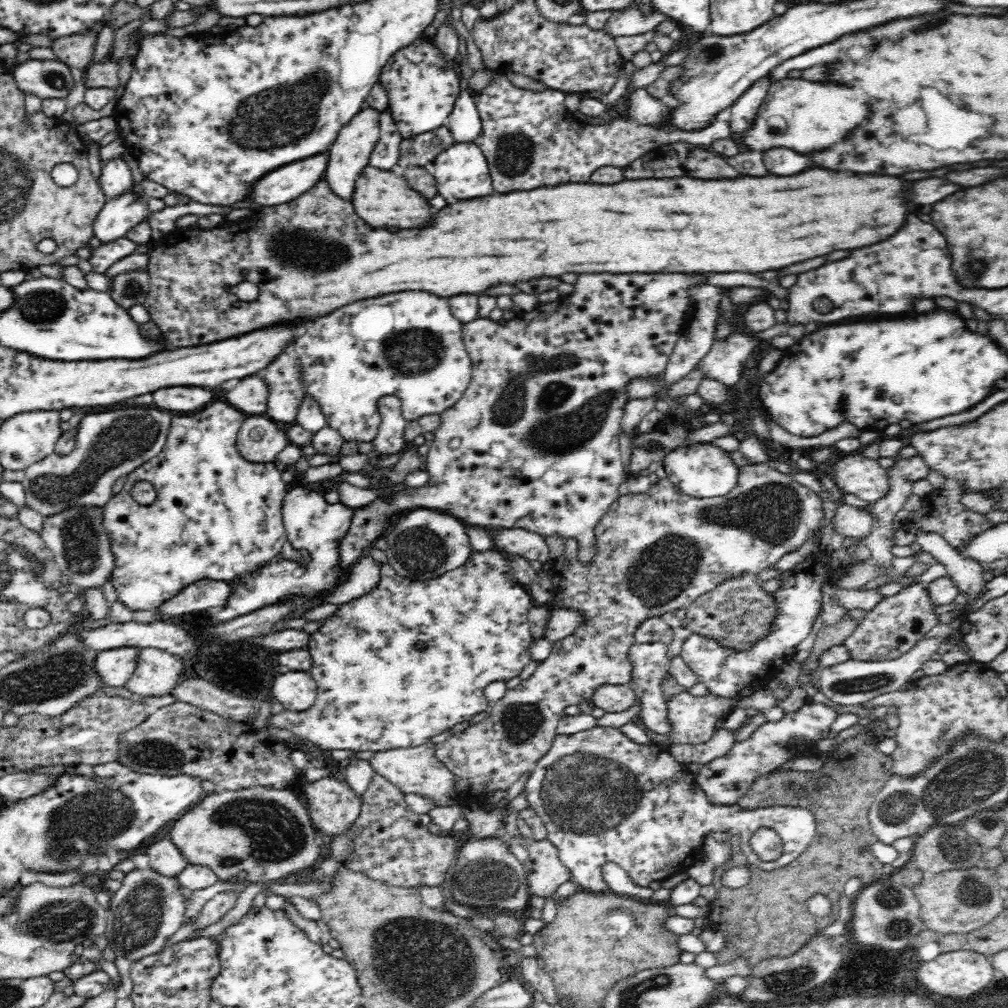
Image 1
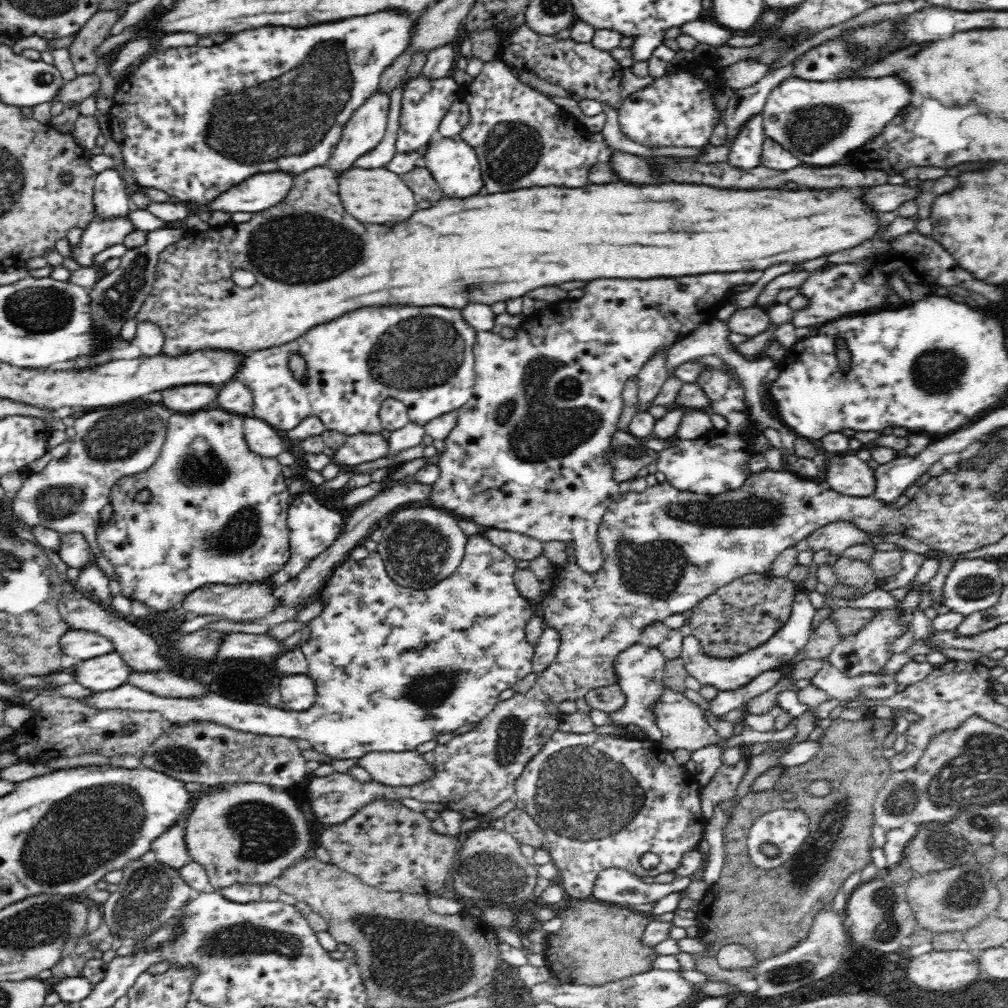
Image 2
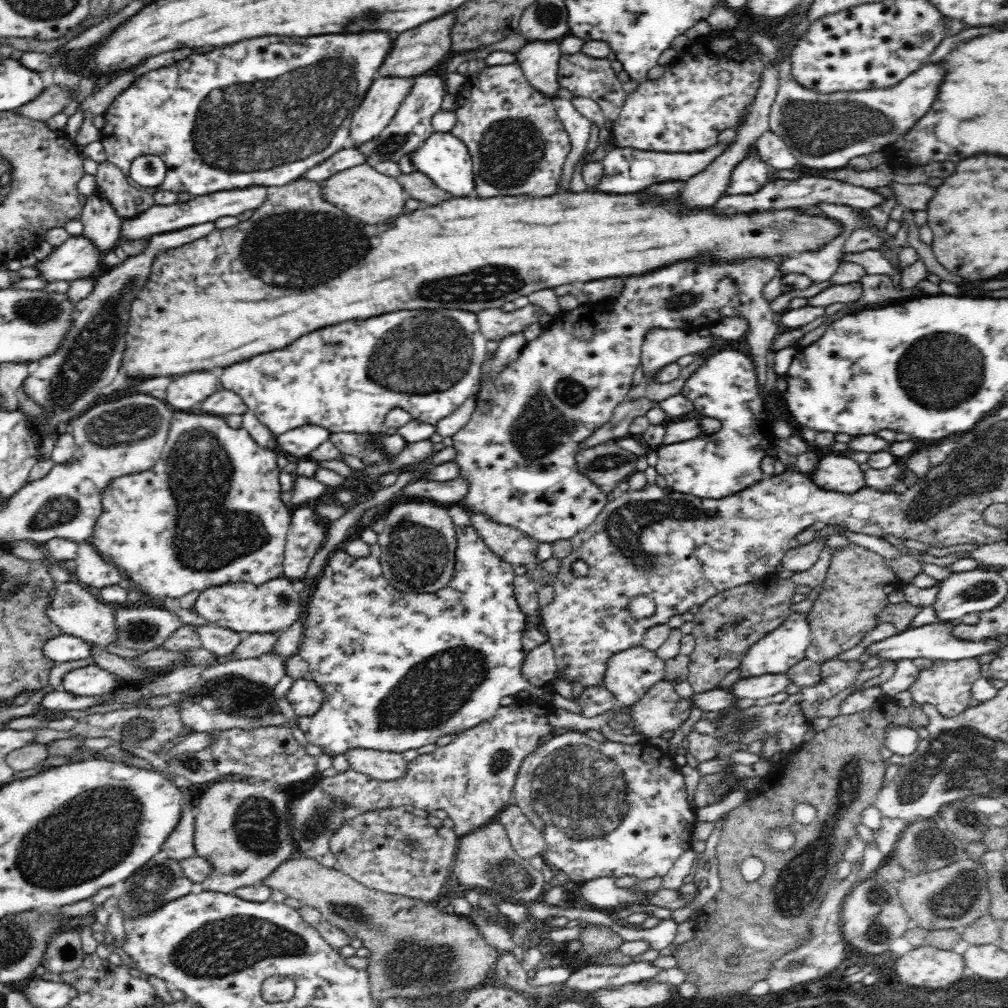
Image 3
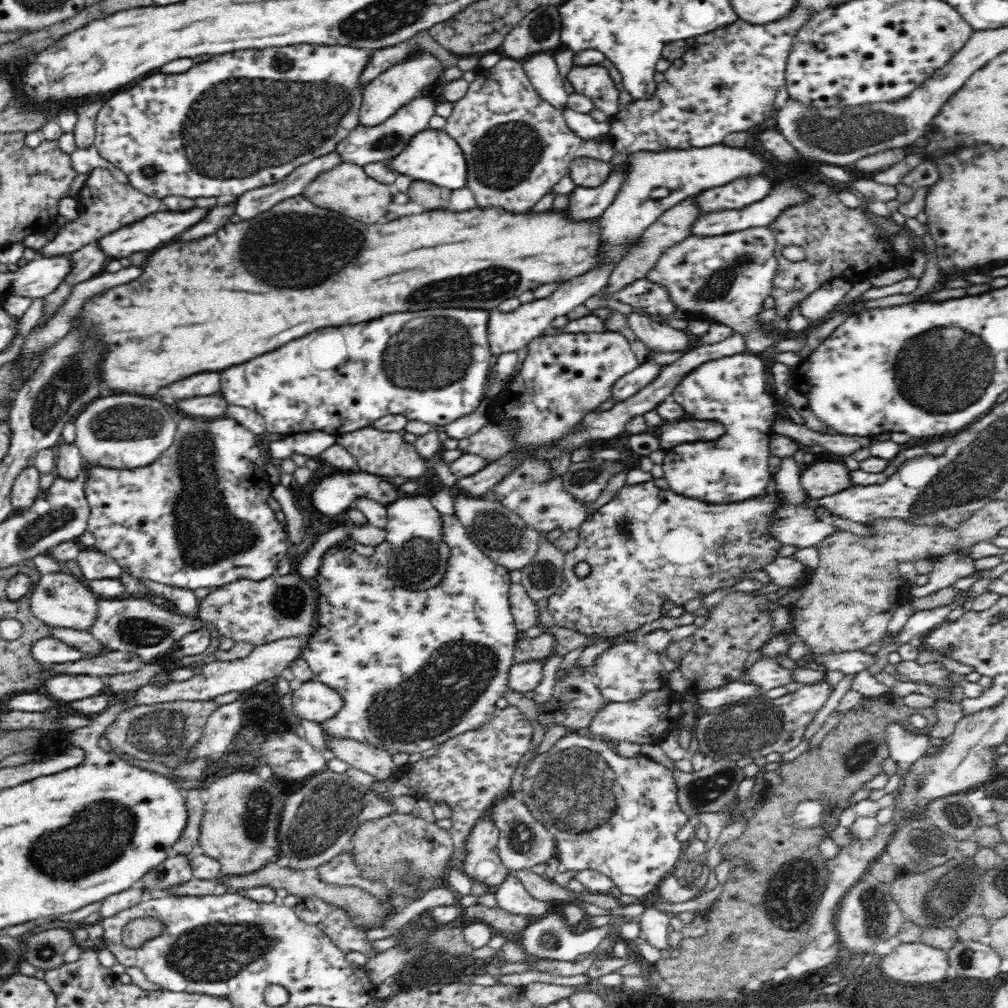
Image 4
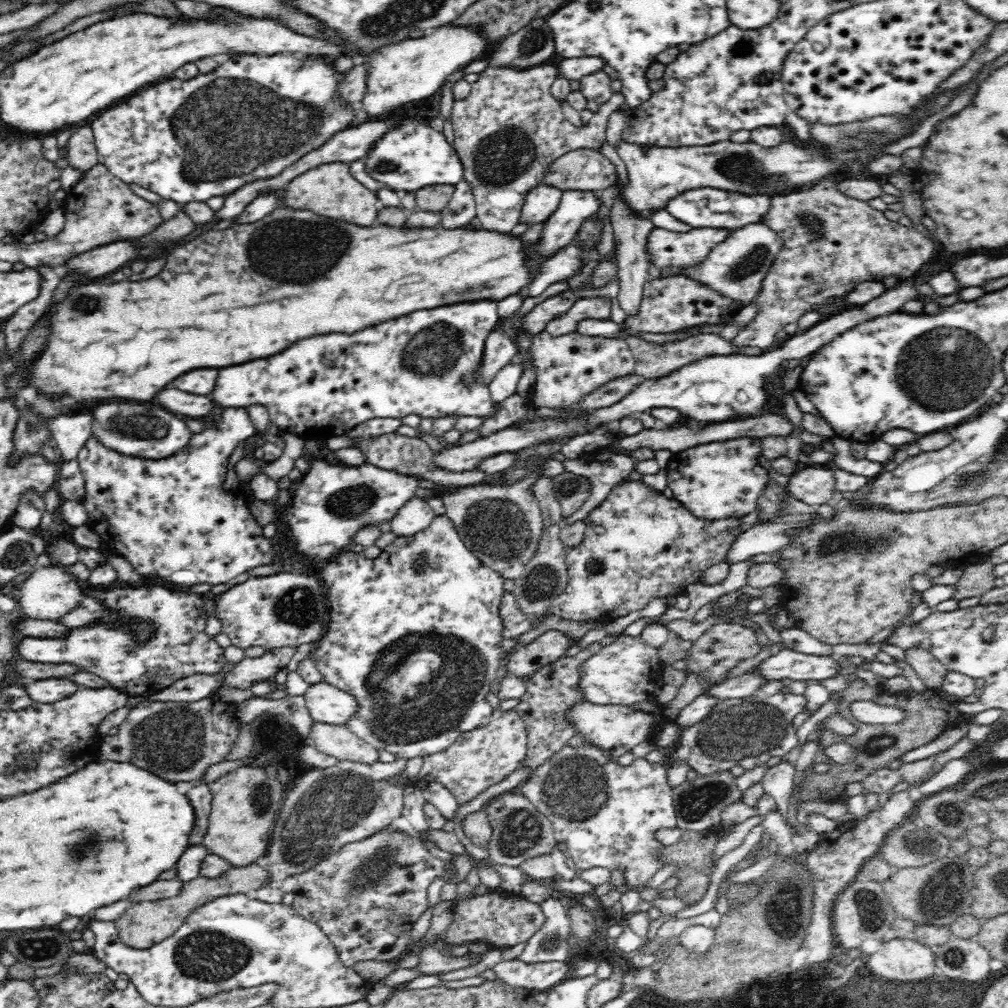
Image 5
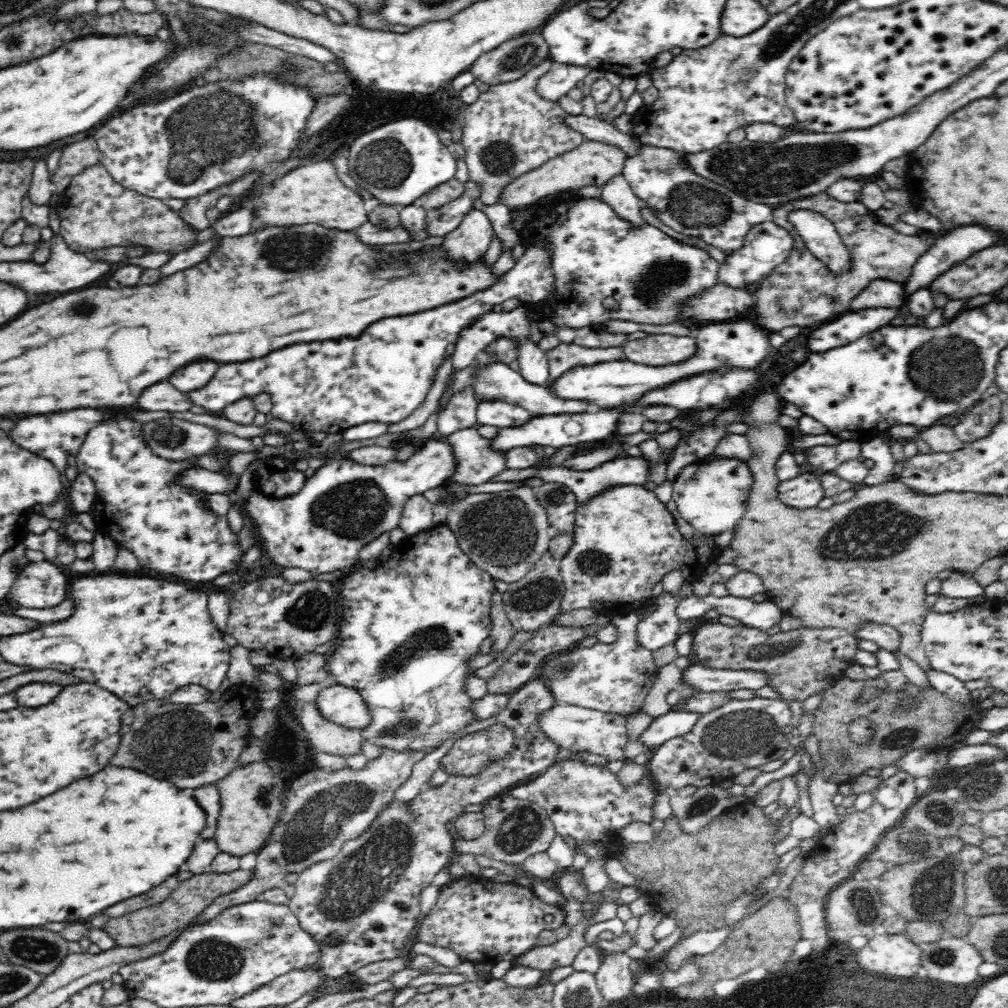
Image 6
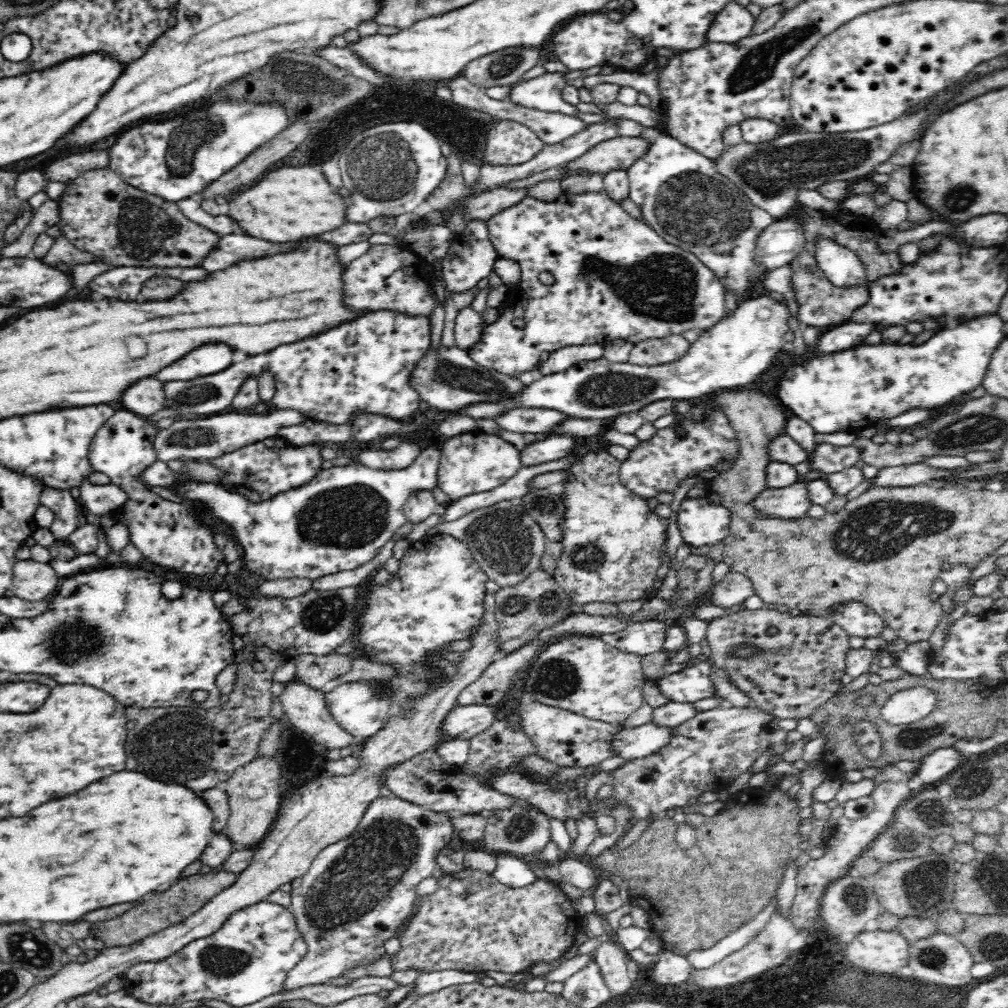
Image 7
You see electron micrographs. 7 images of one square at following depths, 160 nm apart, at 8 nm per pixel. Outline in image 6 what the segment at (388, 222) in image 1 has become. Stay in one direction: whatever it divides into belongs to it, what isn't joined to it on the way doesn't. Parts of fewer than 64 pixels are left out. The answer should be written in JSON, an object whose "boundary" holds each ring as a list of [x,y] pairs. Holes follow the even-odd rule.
{"boundary":[[[312,162],[308,166],[294,168],[292,172],[284,174],[274,186],[264,190],[252,200],[252,208],[256,218],[260,220],[260,228],[268,226],[294,226],[294,224],[322,224],[324,228],[334,230],[352,230],[368,221],[368,215],[362,204],[362,197],[346,187],[338,175],[332,162]]]}

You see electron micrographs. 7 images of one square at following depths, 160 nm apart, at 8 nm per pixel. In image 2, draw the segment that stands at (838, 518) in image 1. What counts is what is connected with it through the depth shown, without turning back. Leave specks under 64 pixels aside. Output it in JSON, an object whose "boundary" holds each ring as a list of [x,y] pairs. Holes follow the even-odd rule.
{"boundary":[[[836,521],[815,529],[805,542],[813,554],[827,550],[836,555],[859,542],[870,542],[870,535],[848,521]]]}

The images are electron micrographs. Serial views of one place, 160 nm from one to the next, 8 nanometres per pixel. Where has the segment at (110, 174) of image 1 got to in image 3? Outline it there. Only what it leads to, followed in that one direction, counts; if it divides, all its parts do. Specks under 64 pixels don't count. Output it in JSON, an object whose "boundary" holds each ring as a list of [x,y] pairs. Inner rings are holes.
{"boundary":[[[97,192],[87,197],[80,220],[83,222],[81,236],[94,243],[100,256],[106,256],[108,252],[118,246],[118,234],[123,220],[116,215],[114,207],[106,199],[98,197]]]}

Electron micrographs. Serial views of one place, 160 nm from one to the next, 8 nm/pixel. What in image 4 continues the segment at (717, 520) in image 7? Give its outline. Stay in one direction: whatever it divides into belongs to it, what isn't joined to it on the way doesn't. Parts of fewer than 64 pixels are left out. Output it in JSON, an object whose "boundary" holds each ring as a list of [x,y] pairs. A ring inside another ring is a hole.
{"boundary":[[[746,353],[746,354],[738,354],[734,356],[725,356],[716,360],[709,360],[704,364],[698,366],[690,372],[690,374],[686,374],[682,380],[680,380],[680,384],[672,390],[672,394],[669,395],[669,400],[672,402],[676,402],[682,406],[682,409],[690,414],[694,419],[698,420],[714,420],[721,422],[725,427],[725,433],[722,436],[719,436],[715,441],[698,441],[694,444],[686,443],[679,444],[670,450],[665,450],[665,455],[663,459],[662,468],[664,471],[664,478],[666,478],[670,490],[674,491],[676,494],[690,497],[700,501],[706,501],[706,503],[710,504],[730,504],[737,503],[738,501],[745,501],[754,499],[759,497],[760,495],[764,495],[766,492],[766,486],[768,486],[768,482],[770,482],[770,478],[772,474],[769,469],[769,460],[771,457],[769,448],[770,445],[770,424],[776,417],[776,404],[774,404],[774,400],[770,397],[770,394],[765,389],[765,376],[766,374],[766,362],[758,357],[756,354]]]}

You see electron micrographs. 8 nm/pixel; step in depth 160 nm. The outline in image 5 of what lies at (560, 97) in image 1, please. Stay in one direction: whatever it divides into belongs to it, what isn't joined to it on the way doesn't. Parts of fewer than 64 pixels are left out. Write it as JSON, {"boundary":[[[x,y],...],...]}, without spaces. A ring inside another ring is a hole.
{"boundary":[[[546,64],[522,70],[487,67],[479,73],[476,82],[472,83],[470,94],[464,100],[453,102],[451,111],[451,124],[455,136],[453,147],[462,161],[463,178],[472,190],[478,218],[486,230],[510,233],[518,224],[526,194],[532,187],[540,186],[544,172],[556,158],[578,148],[601,150],[602,142],[606,140],[608,116],[625,103],[621,91],[613,93],[610,100],[601,104],[594,112],[588,125],[578,128],[566,120],[562,105],[552,96],[551,86],[557,75],[557,68]]]}

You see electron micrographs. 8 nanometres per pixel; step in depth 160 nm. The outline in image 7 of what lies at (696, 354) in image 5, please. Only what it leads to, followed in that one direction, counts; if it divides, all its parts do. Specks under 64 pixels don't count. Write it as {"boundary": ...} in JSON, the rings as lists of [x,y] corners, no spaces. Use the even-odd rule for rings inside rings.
{"boundary":[[[668,336],[658,340],[646,340],[634,345],[628,362],[642,366],[658,366],[674,362],[689,352],[690,342],[680,336]]]}

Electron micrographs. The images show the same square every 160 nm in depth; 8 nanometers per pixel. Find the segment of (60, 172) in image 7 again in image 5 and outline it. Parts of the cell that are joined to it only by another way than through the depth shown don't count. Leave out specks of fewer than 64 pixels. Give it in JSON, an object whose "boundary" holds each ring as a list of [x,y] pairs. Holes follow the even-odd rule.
{"boundary":[[[90,124],[73,128],[66,147],[66,160],[73,169],[84,173],[99,163]]]}

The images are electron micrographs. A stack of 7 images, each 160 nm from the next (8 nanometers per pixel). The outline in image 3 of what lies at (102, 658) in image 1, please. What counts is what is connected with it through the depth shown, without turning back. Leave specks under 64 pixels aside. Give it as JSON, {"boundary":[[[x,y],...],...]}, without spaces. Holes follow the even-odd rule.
{"boundary":[[[98,665],[72,670],[62,678],[64,691],[81,697],[97,697],[114,692],[119,685],[119,678]]]}

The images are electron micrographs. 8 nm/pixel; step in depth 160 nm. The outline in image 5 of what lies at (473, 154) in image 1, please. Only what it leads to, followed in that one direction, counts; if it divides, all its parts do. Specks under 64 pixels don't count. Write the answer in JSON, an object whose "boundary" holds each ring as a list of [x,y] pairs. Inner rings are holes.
{"boundary":[[[402,122],[396,128],[392,126],[392,130],[388,130],[386,134],[378,136],[372,142],[372,146],[368,148],[368,154],[362,156],[364,163],[364,171],[368,173],[382,186],[391,189],[399,194],[415,193],[424,187],[434,187],[438,184],[458,184],[464,180],[462,161],[458,153],[454,151],[454,147],[450,146],[446,141],[443,133],[434,130],[432,127],[428,128],[424,122]]]}

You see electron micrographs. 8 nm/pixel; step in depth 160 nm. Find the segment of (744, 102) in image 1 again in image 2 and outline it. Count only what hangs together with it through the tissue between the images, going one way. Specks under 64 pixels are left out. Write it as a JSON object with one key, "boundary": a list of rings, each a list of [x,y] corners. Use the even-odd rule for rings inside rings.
{"boundary":[[[754,115],[743,124],[738,136],[731,142],[727,163],[740,170],[760,166],[762,144],[766,138],[762,115]]]}

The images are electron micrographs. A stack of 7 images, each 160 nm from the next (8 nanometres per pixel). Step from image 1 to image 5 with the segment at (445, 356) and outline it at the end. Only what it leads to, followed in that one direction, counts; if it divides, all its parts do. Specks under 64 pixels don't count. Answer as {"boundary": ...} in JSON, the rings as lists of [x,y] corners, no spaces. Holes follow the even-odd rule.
{"boundary":[[[478,300],[466,304],[450,304],[450,306],[442,306],[442,308],[432,308],[432,310],[420,310],[420,312],[412,312],[408,316],[400,316],[398,320],[388,320],[370,328],[364,328],[362,332],[356,334],[328,334],[328,336],[312,336],[306,340],[300,340],[296,344],[292,344],[290,348],[286,348],[284,352],[270,356],[270,358],[262,358],[262,360],[252,360],[248,364],[236,364],[230,368],[220,368],[218,370],[218,382],[216,388],[212,392],[212,400],[216,404],[224,407],[244,407],[246,409],[252,404],[262,404],[269,412],[270,424],[278,426],[284,433],[292,433],[306,440],[320,440],[320,438],[332,438],[332,436],[342,436],[350,429],[358,424],[362,424],[371,419],[380,418],[398,418],[404,416],[420,415],[423,418],[442,419],[451,415],[464,415],[464,417],[482,418],[486,420],[493,418],[501,411],[501,405],[494,403],[489,391],[489,387],[482,385],[476,381],[474,372],[478,370],[480,362],[482,362],[482,353],[487,337],[495,330],[495,325],[500,320],[496,305],[498,301]]]}

